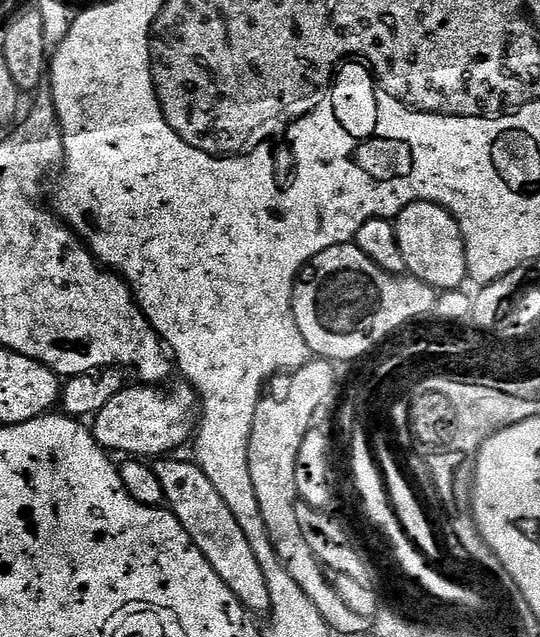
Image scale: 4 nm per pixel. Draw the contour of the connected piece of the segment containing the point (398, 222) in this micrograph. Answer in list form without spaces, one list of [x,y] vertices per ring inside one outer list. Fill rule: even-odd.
[[[414,202],[394,217],[398,246],[406,258],[408,272],[441,293],[459,289],[468,275],[468,245],[462,238],[460,222],[434,202]]]

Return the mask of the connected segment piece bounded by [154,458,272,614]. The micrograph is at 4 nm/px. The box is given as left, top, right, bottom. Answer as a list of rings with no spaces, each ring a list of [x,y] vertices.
[[[160,458],[154,467],[158,474],[158,482],[162,482],[164,504],[178,518],[182,530],[190,534],[194,546],[202,550],[206,562],[214,566],[214,574],[230,586],[230,590],[244,603],[249,613],[271,613],[270,589],[266,586],[266,578],[262,575],[262,566],[258,566],[258,558],[254,558],[254,550],[250,547],[246,534],[238,527],[234,513],[222,502],[218,490],[210,483],[210,478],[202,474],[199,464],[188,460],[172,460],[176,458]]]

